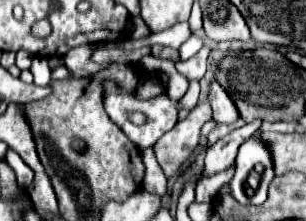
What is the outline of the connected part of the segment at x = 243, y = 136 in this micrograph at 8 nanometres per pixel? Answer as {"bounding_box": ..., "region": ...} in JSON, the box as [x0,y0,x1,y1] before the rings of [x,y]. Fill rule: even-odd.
{"bounding_box":[205,121,263,175],"region":[[[251,121],[241,129],[233,129],[229,135],[225,135],[215,145],[211,145],[205,155],[205,173],[215,175],[227,169],[231,163],[235,163],[235,153],[239,151],[239,145],[247,141],[261,127],[261,123],[263,121]]]}

